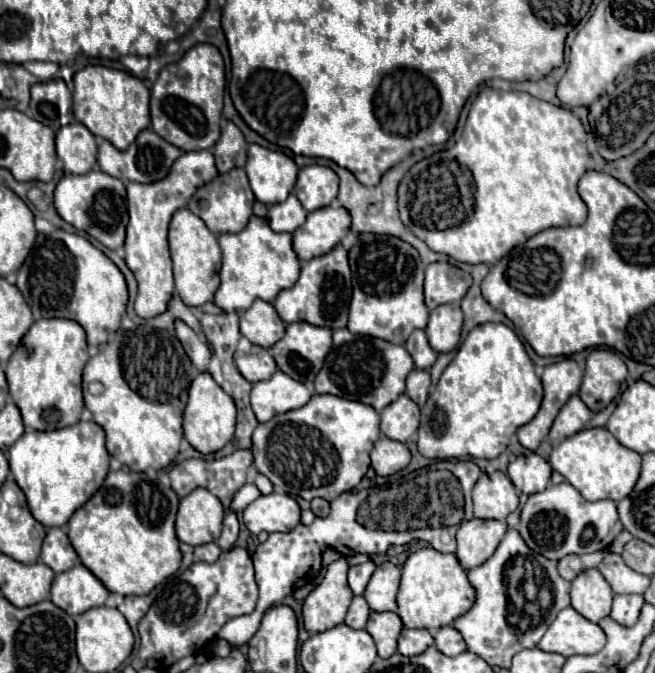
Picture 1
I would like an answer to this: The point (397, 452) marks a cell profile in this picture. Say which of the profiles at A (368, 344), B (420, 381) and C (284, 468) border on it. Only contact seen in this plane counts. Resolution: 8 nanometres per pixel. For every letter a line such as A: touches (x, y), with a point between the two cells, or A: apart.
A: apart
B: apart
C: touches (371, 449)

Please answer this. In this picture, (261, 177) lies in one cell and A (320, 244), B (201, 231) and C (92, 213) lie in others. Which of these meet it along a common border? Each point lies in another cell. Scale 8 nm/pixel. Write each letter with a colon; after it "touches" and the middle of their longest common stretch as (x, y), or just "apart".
A: apart
B: apart
C: apart

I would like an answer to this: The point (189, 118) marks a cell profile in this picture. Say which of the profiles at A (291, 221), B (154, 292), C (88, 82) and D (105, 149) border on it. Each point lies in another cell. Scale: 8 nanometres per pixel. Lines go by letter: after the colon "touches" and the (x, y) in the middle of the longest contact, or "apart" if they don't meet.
A: apart
B: touches (197, 150)
C: touches (149, 108)
D: touches (165, 139)

